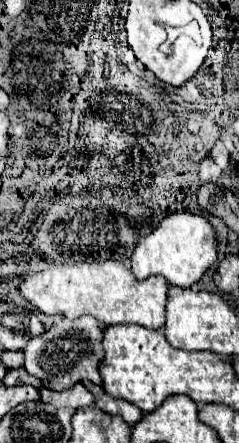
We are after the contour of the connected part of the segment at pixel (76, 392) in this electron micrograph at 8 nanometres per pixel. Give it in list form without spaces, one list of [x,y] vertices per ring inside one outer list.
[[[73,385],[71,389],[65,391],[49,391],[49,389],[39,389],[41,391],[41,401],[43,403],[51,403],[55,407],[73,407],[73,409],[81,409],[81,407],[89,407],[95,403],[95,397],[81,385]]]

